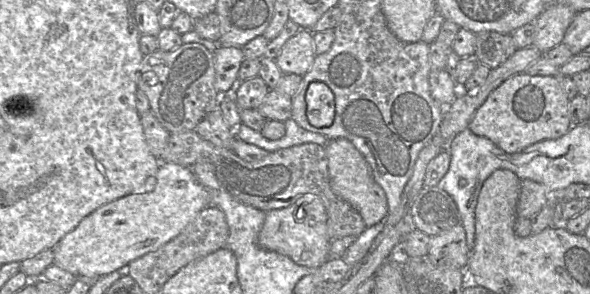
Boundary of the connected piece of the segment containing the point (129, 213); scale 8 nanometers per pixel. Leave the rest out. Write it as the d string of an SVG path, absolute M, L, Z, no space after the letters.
M161 162L156 186L150 192L132 193L95 209L53 248L54 264L74 276L101 277L157 250L177 236L209 205L209 192L190 167Z

